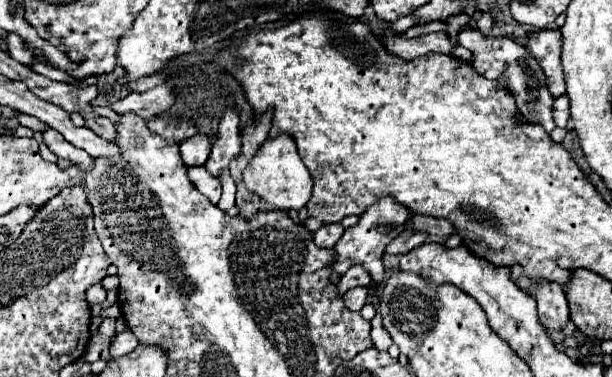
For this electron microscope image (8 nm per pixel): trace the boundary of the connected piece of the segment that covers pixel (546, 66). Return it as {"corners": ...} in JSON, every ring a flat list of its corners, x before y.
{"corners":[[543,28,533,34,529,34,525,48,529,50,531,56,541,64,545,78,547,78,547,88,553,98,559,98,565,94,565,80,563,80,563,70,561,70,561,32,557,28]]}

